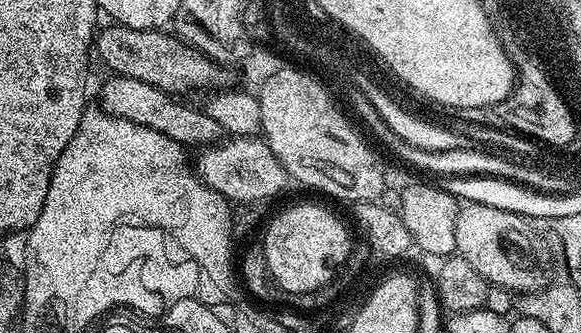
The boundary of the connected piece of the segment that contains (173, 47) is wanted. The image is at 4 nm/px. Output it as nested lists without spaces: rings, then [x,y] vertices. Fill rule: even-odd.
[[[107,23],[98,30],[93,42],[94,52],[111,68],[112,74],[129,79],[141,79],[168,95],[183,95],[190,89],[214,90],[222,86],[228,70],[193,46],[163,29],[134,29],[118,23]]]

